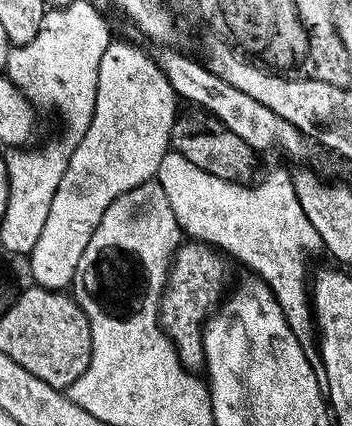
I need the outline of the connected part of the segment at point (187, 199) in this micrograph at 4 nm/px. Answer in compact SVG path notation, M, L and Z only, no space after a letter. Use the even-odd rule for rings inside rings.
M169 149L162 157L155 182L166 193L166 201L170 201L170 209L174 209L185 236L232 254L274 293L294 337L298 337L298 345L302 345L302 353L306 353L306 361L310 361L310 369L314 369L314 377L323 381L326 365L322 365L310 302L310 271L308 275L308 258L316 250L319 252L322 244L318 229L310 225L310 217L298 205L298 193L289 172L272 171L261 183L251 185L231 183L198 169L198 165Z

